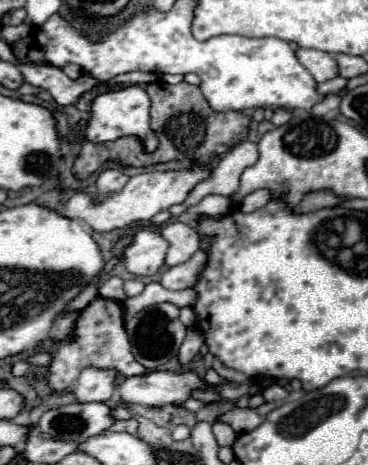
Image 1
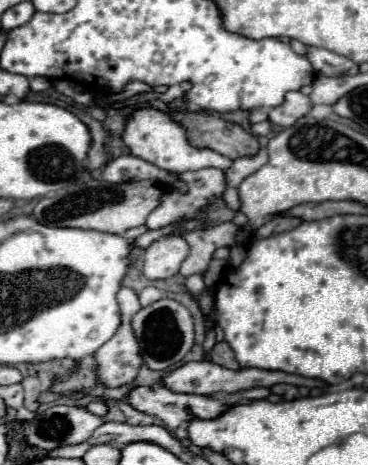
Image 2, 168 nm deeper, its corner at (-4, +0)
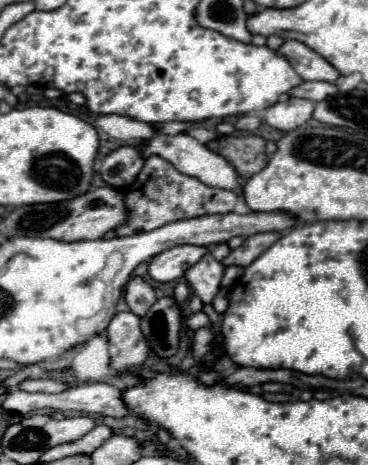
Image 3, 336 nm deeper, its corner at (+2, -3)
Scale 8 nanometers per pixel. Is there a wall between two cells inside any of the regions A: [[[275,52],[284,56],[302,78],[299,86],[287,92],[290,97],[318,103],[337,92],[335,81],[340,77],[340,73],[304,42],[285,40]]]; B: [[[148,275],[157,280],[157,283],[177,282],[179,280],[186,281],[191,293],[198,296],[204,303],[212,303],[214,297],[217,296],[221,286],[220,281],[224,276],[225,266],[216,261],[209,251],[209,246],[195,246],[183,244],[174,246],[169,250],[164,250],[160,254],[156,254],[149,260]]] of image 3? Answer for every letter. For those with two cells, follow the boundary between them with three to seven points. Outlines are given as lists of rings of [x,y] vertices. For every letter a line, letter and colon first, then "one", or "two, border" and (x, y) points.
A: two, border (302, 81), (322, 80), (334, 83)
B: two, border (208, 250), (183, 274), (183, 279)

